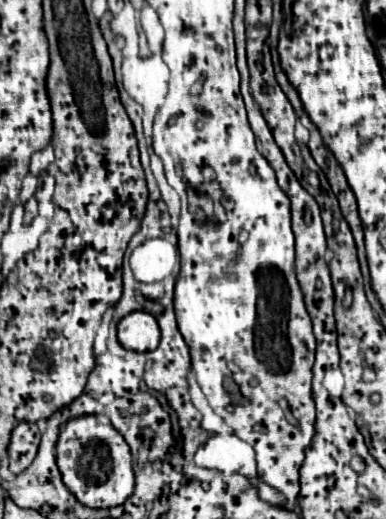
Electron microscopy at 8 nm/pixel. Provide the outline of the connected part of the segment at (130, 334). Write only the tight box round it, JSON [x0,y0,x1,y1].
[118,311,160,351]

